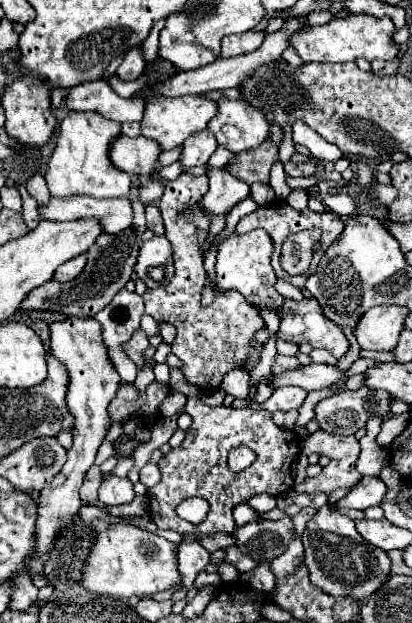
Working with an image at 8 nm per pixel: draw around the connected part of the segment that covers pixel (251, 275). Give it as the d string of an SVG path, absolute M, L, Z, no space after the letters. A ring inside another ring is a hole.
M252 230L250 234L244 236L238 234L230 236L220 244L216 254L216 290L218 292L238 290L258 310L264 308L272 312L282 310L286 298L274 288L276 274L270 266L270 256L272 256L272 240L264 230Z

